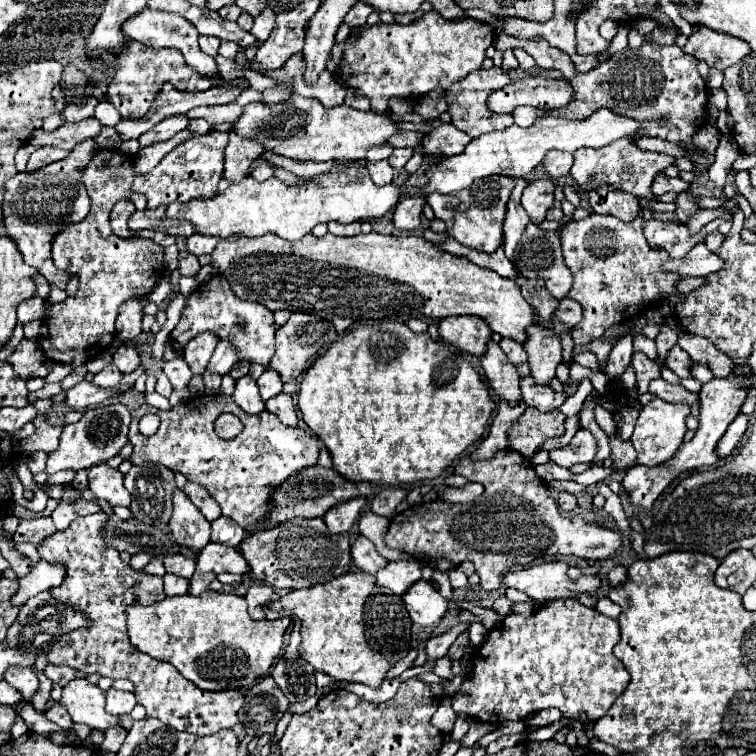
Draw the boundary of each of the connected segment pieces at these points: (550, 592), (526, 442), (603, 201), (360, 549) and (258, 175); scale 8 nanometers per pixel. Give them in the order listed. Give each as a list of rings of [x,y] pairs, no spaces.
[[[546,562],[540,566],[522,568],[516,572],[504,574],[504,586],[526,592],[532,600],[544,604],[556,598],[570,598],[582,592],[594,594],[600,588],[598,576],[580,576],[570,580],[566,576],[566,562]]]
[[[526,408],[526,412],[514,422],[510,428],[510,448],[520,452],[522,456],[530,456],[536,448],[552,438],[564,434],[564,414],[558,410],[552,412],[538,412],[536,408]]]
[[[608,184],[592,188],[588,198],[596,214],[612,214],[620,220],[632,220],[640,210],[636,196],[628,196],[628,192],[616,192],[616,188],[608,188]]]
[[[358,536],[352,544],[352,560],[356,568],[360,568],[366,574],[376,574],[380,568],[384,568],[384,564],[388,564],[388,560],[384,560],[376,552],[374,544],[366,536]]]
[[[258,160],[258,162],[254,164],[252,176],[254,176],[256,180],[266,180],[266,178],[270,178],[270,176],[272,176],[272,164],[270,164],[270,162],[264,162],[264,160]]]

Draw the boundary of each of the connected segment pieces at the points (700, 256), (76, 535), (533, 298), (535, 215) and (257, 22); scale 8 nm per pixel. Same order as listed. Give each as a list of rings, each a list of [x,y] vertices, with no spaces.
[[[700,242],[696,248],[692,248],[688,252],[688,256],[684,256],[680,260],[670,260],[668,264],[664,264],[664,270],[676,272],[680,276],[708,276],[712,272],[718,272],[720,268],[724,268],[724,260],[720,260],[720,256],[708,252],[704,242]]]
[[[104,512],[80,516],[80,520],[74,520],[66,530],[46,536],[36,546],[42,560],[64,564],[66,568],[64,584],[52,588],[50,594],[90,620],[88,628],[78,628],[76,632],[64,634],[58,646],[48,652],[48,662],[72,666],[82,674],[98,672],[100,676],[110,676],[112,680],[128,678],[134,682],[136,700],[146,708],[148,716],[158,718],[176,730],[196,736],[210,736],[224,728],[232,728],[238,722],[238,710],[244,702],[244,694],[240,690],[200,690],[180,672],[176,672],[172,664],[154,660],[130,644],[126,636],[126,608],[130,604],[154,604],[162,600],[166,596],[164,582],[162,576],[146,574],[124,564],[118,552],[102,542],[100,530],[106,524],[106,518],[108,516]]]
[[[518,278],[516,280],[522,288],[522,296],[528,300],[528,304],[532,304],[532,308],[536,310],[536,314],[544,320],[550,320],[552,314],[558,308],[558,300],[550,296],[550,292],[544,288],[544,282],[540,278],[536,280],[526,280],[526,278]]]
[[[548,178],[534,180],[526,186],[526,190],[522,194],[522,206],[534,224],[542,222],[546,218],[546,212],[552,208],[554,190],[556,190],[556,184]]]
[[[266,6],[264,12],[254,18],[254,26],[252,26],[250,32],[252,32],[256,38],[268,38],[270,32],[272,32],[272,28],[274,28],[274,14],[272,14],[272,10]]]

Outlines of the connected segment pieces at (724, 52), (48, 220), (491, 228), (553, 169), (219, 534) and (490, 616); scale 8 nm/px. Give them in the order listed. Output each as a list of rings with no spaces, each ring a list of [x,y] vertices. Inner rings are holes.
[[[698,26],[682,50],[716,70],[726,70],[750,54],[750,48],[744,40],[716,32],[708,26]]]
[[[86,140],[86,142],[78,144],[70,152],[68,158],[48,164],[34,172],[18,172],[14,178],[10,178],[6,182],[6,194],[4,194],[4,204],[2,204],[6,234],[20,248],[24,262],[30,266],[36,266],[38,272],[44,274],[46,280],[60,290],[66,288],[66,284],[70,280],[70,272],[62,272],[60,268],[54,266],[54,262],[50,258],[50,244],[52,244],[52,238],[62,228],[66,228],[72,222],[82,220],[90,212],[90,198],[80,180],[78,168],[84,168],[90,162],[96,148],[98,148],[98,144],[94,140]]]
[[[494,176],[490,182],[490,192],[482,192],[480,188],[468,188],[458,194],[438,194],[432,192],[428,196],[428,204],[432,206],[434,214],[446,222],[446,232],[448,236],[456,238],[460,244],[472,246],[480,252],[496,252],[502,246],[504,232],[504,216],[506,216],[506,204],[510,200],[510,192],[514,188],[514,178],[510,176]]]
[[[550,152],[544,162],[542,162],[548,170],[550,176],[566,176],[572,168],[572,156],[570,154],[558,154],[558,152]]]
[[[220,516],[212,522],[212,542],[222,542],[226,546],[238,546],[240,540],[246,536],[246,532],[234,524],[234,520],[228,520]]]
[[[464,600],[464,610],[468,610],[473,614],[479,616],[482,619],[487,630],[491,630],[495,625],[500,624],[500,620],[504,619],[503,616],[499,615],[492,609],[481,608],[474,602]]]

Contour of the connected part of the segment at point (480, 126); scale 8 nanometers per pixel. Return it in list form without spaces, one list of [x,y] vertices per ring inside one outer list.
[[[494,66],[494,68],[480,68],[476,72],[470,72],[464,80],[458,80],[456,84],[452,84],[452,88],[446,90],[444,94],[444,100],[448,104],[448,114],[452,118],[452,124],[466,132],[470,138],[476,138],[484,132],[494,132],[494,130],[504,130],[508,126],[514,124],[514,118],[512,114],[494,114],[494,112],[488,112],[486,108],[486,102],[488,102],[488,96],[500,88],[504,88],[504,84],[510,84],[512,82],[512,76],[508,72],[504,72],[504,68],[500,66]]]

